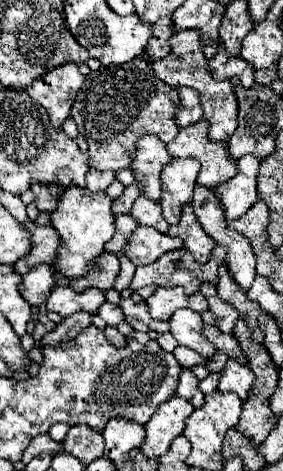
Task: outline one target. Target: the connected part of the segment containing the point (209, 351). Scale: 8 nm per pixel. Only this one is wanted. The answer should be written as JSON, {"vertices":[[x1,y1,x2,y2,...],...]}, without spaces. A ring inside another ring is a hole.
{"vertices":[[177,310,171,318,169,318,169,324,171,324,171,334,175,336,175,340,179,342,179,346,185,346,185,348,191,348,195,352,199,352,203,358,211,358,215,354,215,348,213,344,209,344,205,340,205,336,201,336,201,316,195,314,195,312,189,312,189,310]]}

